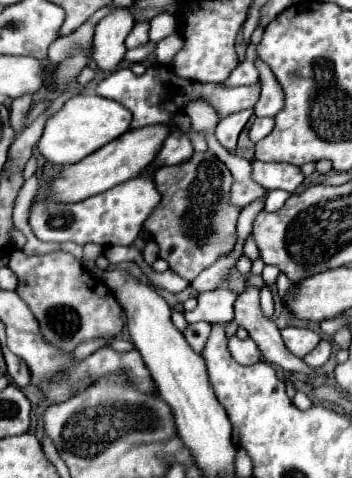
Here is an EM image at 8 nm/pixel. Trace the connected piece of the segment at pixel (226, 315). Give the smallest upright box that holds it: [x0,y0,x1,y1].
[184,289,238,323]

